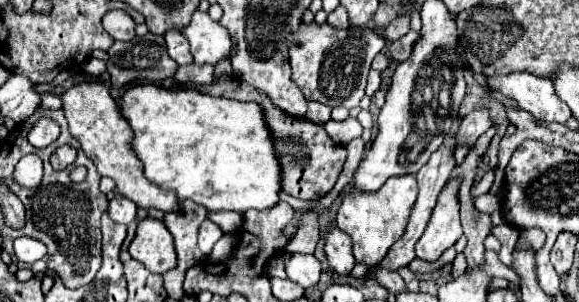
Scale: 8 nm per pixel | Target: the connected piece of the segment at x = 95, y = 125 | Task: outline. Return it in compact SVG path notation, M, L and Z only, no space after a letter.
M82 82L78 86L72 86L62 94L62 102L64 102L64 114L70 124L72 136L80 140L82 150L96 164L100 176L110 176L116 182L116 188L120 194L134 200L138 208L146 208L146 210L156 208L162 212L174 212L180 208L180 200L178 196L174 196L174 192L162 190L146 180L142 172L142 164L140 160L136 160L136 154L130 148L132 136L134 136L132 128L126 122L126 118L122 118L118 104L114 102L114 98L110 96L104 84Z

